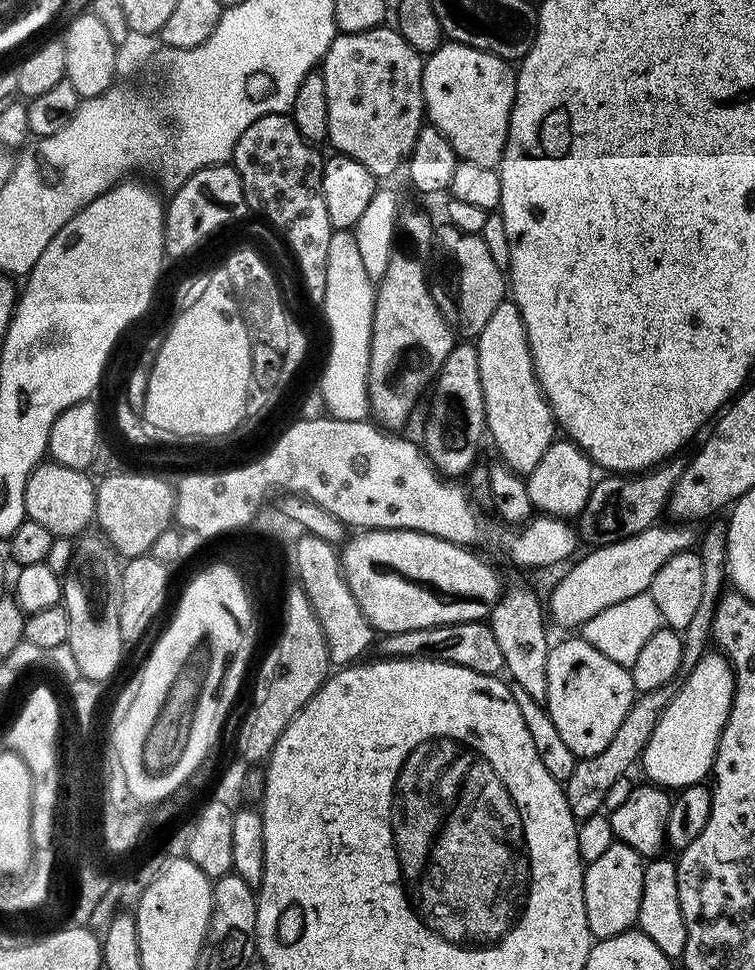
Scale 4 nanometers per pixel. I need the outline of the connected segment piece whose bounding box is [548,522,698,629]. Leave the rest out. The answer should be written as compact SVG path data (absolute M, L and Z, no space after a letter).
M682 522L667 523L648 527L642 533L623 539L622 542L599 545L588 551L590 553L584 558L579 557L552 590L550 606L548 605L551 621L553 618L564 628L577 629L608 606L649 591L658 570L674 554L689 551L698 538L691 525Z

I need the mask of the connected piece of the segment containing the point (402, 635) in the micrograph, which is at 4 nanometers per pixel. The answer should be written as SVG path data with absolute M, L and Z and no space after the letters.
M471 620L461 624L447 624L409 632L390 632L379 641L379 644L384 651L381 653L388 658L424 657L445 660L451 664L466 666L478 674L495 677L499 677L504 672L502 649L498 647L498 641L494 638L491 623L484 620Z

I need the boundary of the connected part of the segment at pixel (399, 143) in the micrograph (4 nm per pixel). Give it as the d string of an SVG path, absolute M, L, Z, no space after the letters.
M381 26L365 32L337 34L322 61L326 104L329 106L327 143L332 143L339 155L362 162L374 177L392 176L399 168L401 171L414 150L417 134L426 124L423 73L421 53L414 51L395 27Z

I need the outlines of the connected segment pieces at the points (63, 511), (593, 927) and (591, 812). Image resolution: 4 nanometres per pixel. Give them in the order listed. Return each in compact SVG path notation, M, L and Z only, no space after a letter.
M42 462L30 474L26 482L26 517L38 522L38 526L46 526L46 530L52 532L53 537L76 538L85 531L88 523L92 524L96 519L96 488L97 481L88 477L87 471L71 469L55 462Z
M614 842L610 850L604 851L599 858L594 858L584 869L584 901L586 902L586 922L596 940L614 938L618 934L637 927L642 906L642 882L644 881L645 857L640 856L630 845Z
M669 682L661 688L640 692L636 701L630 706L622 726L618 726L614 738L610 738L606 750L602 750L602 754L577 759L574 774L570 774L570 778L562 784L564 797L570 806L570 814L575 820L579 822L597 815L604 808L610 786L618 782L618 778L629 775L635 764L637 767L646 750L646 742L650 742L650 734L654 734L654 726L658 726L658 718L662 718L662 710L666 710L666 706L674 698L676 689L677 685Z

